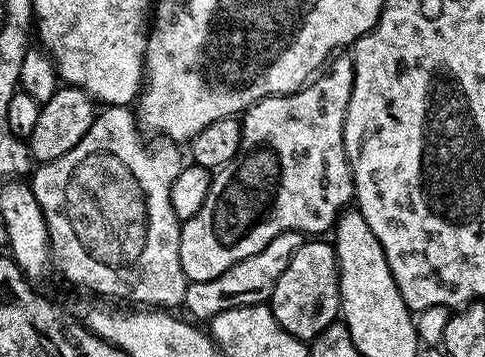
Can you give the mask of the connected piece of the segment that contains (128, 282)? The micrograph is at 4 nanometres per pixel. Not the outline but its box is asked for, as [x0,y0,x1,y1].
[32,106,188,310]

